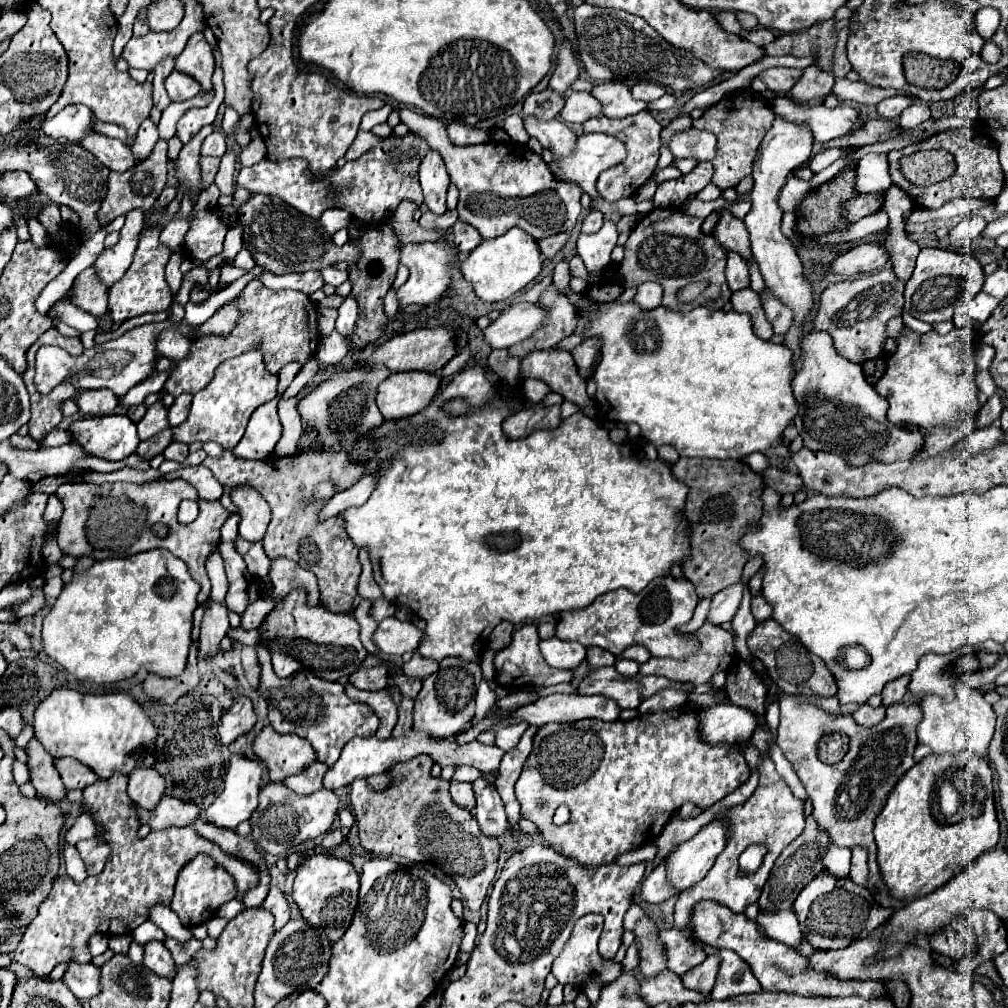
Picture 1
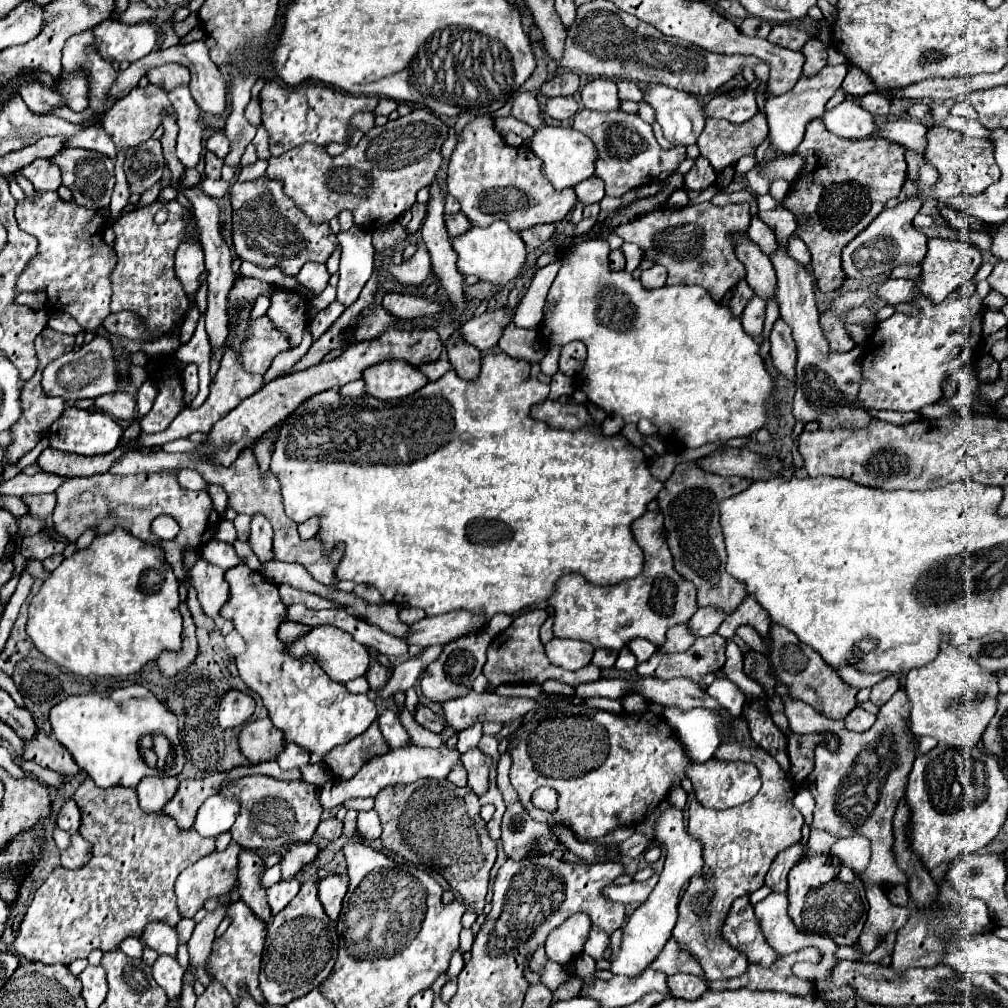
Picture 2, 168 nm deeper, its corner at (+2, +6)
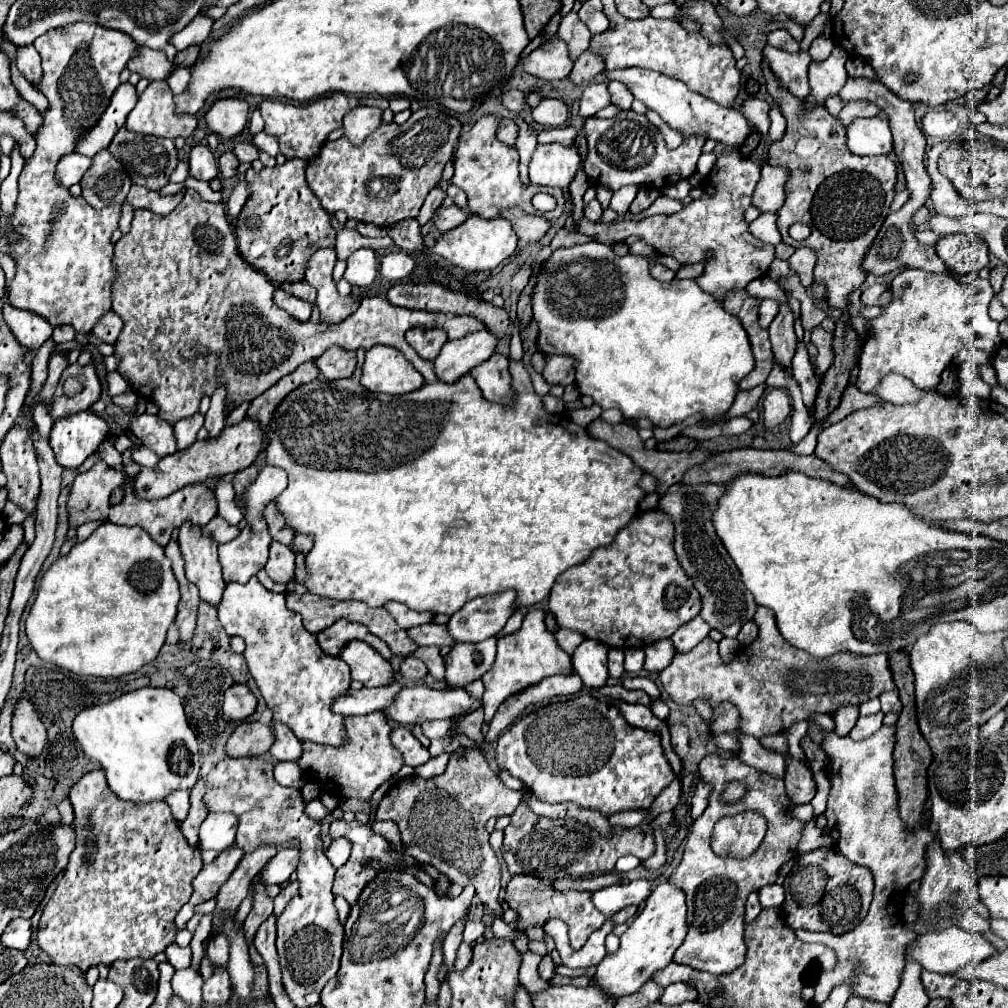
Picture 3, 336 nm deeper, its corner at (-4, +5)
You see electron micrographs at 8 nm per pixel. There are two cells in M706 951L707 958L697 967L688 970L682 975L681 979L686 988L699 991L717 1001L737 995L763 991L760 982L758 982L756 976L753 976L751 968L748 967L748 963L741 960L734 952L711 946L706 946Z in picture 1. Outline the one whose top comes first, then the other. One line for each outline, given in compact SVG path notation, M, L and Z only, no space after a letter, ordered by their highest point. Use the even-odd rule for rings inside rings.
M706 946L707 955L717 955L721 958L720 969L709 998L722 1001L733 996L759 993L763 991L756 976L753 976L748 963L741 960L734 952L725 949Z
M707 955L707 958L697 967L688 970L682 975L681 979L684 986L708 996L712 991L712 987L714 987L716 975L720 969L720 961L721 958L717 955Z

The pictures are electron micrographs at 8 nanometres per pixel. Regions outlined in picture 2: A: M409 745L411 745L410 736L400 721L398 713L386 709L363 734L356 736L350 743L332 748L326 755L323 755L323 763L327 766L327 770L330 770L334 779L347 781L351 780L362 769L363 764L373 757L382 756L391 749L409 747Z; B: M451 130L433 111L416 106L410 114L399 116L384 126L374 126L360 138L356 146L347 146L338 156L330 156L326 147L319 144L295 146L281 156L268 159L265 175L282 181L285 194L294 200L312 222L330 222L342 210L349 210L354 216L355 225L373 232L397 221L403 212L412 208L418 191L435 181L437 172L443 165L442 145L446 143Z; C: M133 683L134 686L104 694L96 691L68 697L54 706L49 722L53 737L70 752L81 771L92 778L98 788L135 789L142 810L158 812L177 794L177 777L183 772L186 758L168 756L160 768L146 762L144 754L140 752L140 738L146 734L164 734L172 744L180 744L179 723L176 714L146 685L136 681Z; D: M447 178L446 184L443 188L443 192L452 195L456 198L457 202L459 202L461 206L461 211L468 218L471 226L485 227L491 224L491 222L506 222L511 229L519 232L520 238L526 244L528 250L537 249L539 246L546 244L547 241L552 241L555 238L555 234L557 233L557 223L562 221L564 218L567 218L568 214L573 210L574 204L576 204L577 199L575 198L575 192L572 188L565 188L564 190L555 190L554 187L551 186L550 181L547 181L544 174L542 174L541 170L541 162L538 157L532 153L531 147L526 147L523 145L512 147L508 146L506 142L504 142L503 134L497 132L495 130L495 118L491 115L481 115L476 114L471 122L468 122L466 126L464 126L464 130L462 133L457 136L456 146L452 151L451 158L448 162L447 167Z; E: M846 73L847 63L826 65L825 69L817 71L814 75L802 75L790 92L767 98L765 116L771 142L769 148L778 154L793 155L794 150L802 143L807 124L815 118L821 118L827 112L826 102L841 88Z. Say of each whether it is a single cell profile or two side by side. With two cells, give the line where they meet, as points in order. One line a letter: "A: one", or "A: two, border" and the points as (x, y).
A: two, border (377, 719), (379, 730), (391, 748)
B: one
C: two, border (176, 777), (146, 776), (137, 784), (136, 789)
D: two, border (556, 223), (535, 223), (524, 228), (519, 233)
E: one

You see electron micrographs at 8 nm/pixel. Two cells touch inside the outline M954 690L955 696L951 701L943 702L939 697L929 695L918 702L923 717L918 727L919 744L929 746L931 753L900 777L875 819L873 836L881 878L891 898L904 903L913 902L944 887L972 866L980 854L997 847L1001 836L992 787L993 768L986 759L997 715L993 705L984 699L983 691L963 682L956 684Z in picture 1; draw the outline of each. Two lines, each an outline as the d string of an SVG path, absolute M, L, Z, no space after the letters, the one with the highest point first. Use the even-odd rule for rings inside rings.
M959 683L954 687L955 696L951 701L943 702L939 697L929 695L919 705L922 709L922 722L918 727L918 739L920 745L929 746L931 754L957 756L959 752L971 751L979 758L987 757L988 747L991 744L995 732L997 715L993 705L988 704L983 697L983 691L975 690L968 683Z
M965 751L957 756L930 753L900 777L876 816L873 829L877 863L891 898L909 903L928 896L972 866L980 854L997 847L1001 835L992 775L992 765L985 757Z

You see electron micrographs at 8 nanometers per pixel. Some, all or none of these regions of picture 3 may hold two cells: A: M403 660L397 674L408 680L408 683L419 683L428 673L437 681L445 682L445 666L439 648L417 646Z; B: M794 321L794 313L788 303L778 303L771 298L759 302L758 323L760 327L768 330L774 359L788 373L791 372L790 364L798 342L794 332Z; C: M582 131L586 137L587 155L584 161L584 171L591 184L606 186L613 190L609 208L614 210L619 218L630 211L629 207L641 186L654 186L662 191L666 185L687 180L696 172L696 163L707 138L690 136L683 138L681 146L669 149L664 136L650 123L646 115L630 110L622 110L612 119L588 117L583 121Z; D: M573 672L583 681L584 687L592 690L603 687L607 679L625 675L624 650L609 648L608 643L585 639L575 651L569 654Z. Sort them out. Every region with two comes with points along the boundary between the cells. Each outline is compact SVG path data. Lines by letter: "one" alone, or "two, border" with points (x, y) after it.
A: two, border (407, 657), (418, 658), (428, 672)
B: two, border (779, 303), (776, 314), (768, 329)
C: two, border (640, 186), (626, 184), (613, 192)
D: two, border (609, 648), (606, 655), (606, 666), (609, 676)

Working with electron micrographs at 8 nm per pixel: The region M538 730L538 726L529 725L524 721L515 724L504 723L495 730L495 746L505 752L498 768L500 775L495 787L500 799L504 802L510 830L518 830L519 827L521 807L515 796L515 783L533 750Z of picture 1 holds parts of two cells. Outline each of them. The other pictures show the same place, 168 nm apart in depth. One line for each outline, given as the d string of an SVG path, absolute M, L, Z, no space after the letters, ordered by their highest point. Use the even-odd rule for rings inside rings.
M524 721L516 722L515 724L504 723L500 725L499 729L495 730L495 746L501 748L503 752L509 752L517 746L518 741L527 728L529 728L529 724Z
M529 725L529 728L524 731L523 736L518 741L517 746L509 752L505 752L498 768L500 775L495 787L500 799L504 802L510 830L518 830L519 827L521 807L515 796L515 783L517 777L520 777L526 759L533 750L533 743L538 730L538 726Z

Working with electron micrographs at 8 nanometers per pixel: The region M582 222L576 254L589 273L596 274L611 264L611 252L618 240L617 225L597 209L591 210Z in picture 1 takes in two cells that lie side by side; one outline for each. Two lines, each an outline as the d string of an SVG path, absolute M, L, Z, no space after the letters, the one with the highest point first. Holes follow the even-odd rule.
M592 208L588 216L585 216L584 222L582 222L582 234L591 235L599 232L604 224L604 219L605 216L602 212Z
M609 216L596 234L579 234L576 254L583 261L589 273L596 274L611 264L611 252L618 240L618 230Z

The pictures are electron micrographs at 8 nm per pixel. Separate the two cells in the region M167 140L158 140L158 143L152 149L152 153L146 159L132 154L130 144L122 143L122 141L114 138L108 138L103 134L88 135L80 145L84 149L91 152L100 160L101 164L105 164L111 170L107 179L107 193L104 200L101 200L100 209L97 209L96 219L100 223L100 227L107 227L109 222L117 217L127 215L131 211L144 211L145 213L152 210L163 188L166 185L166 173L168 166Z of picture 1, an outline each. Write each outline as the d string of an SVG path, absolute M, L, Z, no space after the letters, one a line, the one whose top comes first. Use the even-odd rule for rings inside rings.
M103 134L88 135L80 145L113 172L127 172L141 162L139 157L132 154L130 144Z
M158 140L158 143L152 149L152 153L141 159L141 162L129 169L127 172L110 172L107 179L107 193L105 193L104 200L101 200L100 209L97 209L96 219L100 223L100 227L107 227L109 222L117 217L127 215L131 211L144 211L145 213L152 210L156 201L159 201L159 197L163 188L166 185L166 173L168 166L167 154L167 140Z

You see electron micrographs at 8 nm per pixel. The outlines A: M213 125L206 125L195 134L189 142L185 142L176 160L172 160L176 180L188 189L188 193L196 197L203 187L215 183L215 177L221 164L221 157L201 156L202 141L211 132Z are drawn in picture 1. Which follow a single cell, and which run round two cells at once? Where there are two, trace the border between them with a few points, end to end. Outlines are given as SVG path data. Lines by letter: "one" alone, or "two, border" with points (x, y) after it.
A: two, border (201, 156), (199, 158), (199, 167), (203, 186)

